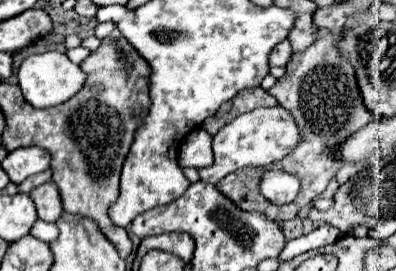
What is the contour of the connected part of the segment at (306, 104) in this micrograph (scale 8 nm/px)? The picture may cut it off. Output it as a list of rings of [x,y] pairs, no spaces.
[[[326,32],[320,34],[312,46],[308,46],[304,52],[294,52],[292,60],[286,64],[286,76],[282,76],[268,92],[284,106],[284,110],[292,112],[292,118],[296,120],[300,128],[300,144],[276,164],[270,164],[272,168],[288,170],[302,178],[302,192],[292,204],[276,206],[258,190],[260,180],[260,168],[240,168],[232,174],[228,174],[224,180],[218,182],[218,190],[228,196],[238,208],[242,210],[260,210],[274,222],[284,222],[296,218],[300,208],[310,204],[314,198],[318,198],[328,182],[336,176],[336,172],[342,168],[344,162],[338,160],[334,154],[352,132],[364,128],[364,124],[370,124],[378,120],[370,108],[364,108],[364,98],[360,96],[360,88],[356,84],[356,70],[348,62],[348,58],[336,48],[336,40],[340,40],[342,32]]]

